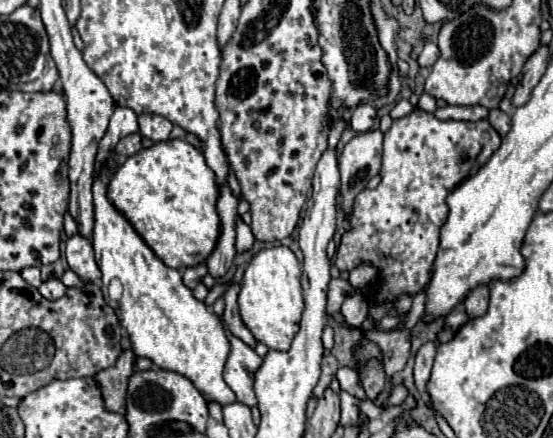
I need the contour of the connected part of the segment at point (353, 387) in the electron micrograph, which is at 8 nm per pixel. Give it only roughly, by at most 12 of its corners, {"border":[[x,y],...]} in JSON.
{"border":[[340,367],[336,379],[340,387],[364,399],[366,393],[354,369]]}

